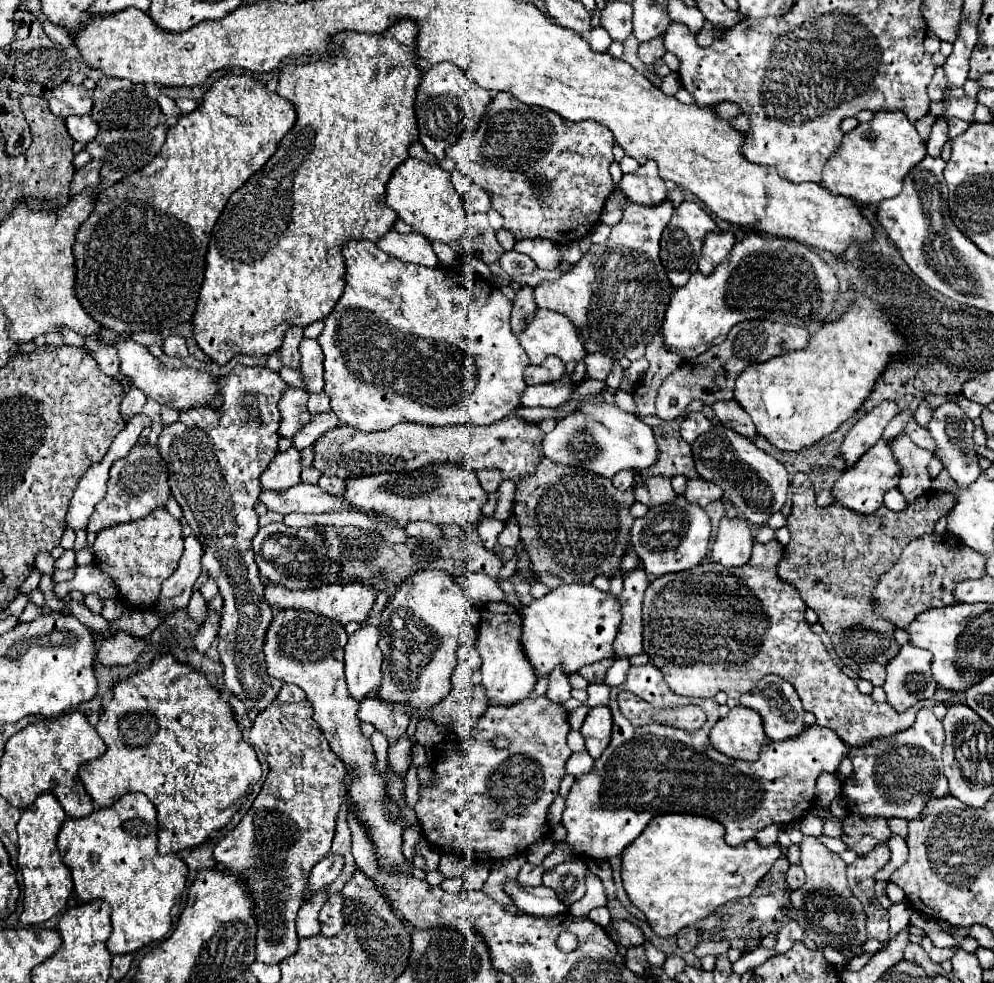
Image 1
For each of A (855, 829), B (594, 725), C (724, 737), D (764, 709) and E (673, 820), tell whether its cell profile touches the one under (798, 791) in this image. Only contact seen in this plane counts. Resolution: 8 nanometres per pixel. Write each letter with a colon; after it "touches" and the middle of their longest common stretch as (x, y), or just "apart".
A: apart
B: touches (611, 733)
C: touches (737, 758)
D: touches (788, 738)
E: touches (691, 814)

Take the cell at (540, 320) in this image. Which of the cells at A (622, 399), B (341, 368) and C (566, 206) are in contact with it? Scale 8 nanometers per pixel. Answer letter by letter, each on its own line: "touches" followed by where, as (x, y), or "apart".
A: apart
B: touches (524, 349)
C: apart

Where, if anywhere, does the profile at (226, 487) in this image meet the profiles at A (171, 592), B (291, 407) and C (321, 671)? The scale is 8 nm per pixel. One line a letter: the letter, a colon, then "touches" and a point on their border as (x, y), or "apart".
A: touches (203, 550)
B: touches (279, 412)
C: touches (263, 652)

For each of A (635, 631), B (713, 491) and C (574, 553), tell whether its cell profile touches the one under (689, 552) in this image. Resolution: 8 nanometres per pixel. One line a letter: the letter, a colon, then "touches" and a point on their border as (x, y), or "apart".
A: touches (647, 573)
B: touches (693, 502)
C: touches (632, 547)

